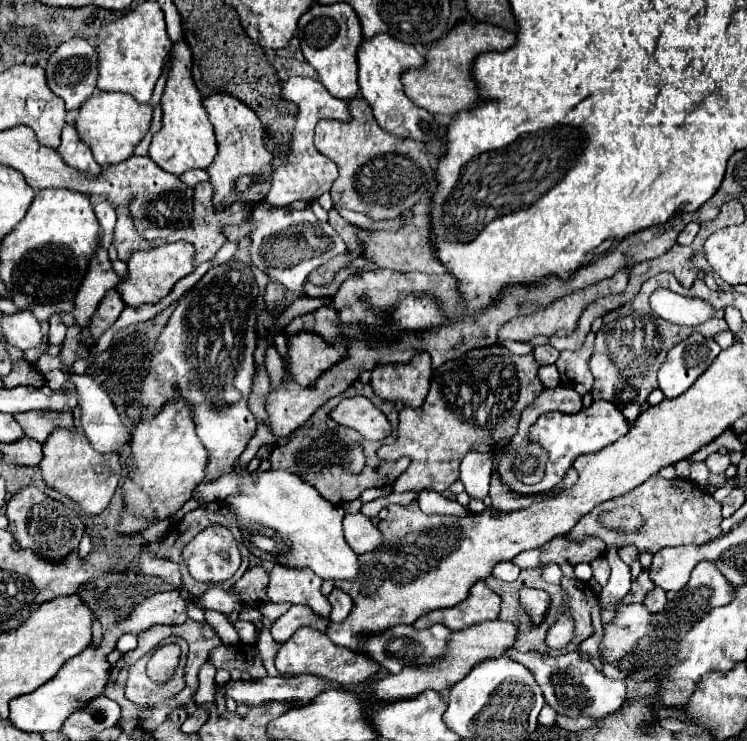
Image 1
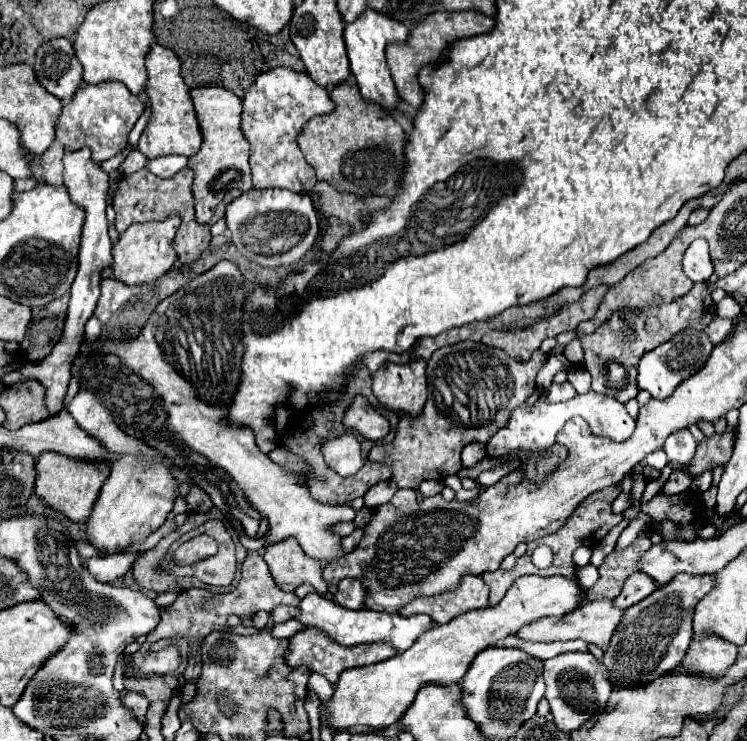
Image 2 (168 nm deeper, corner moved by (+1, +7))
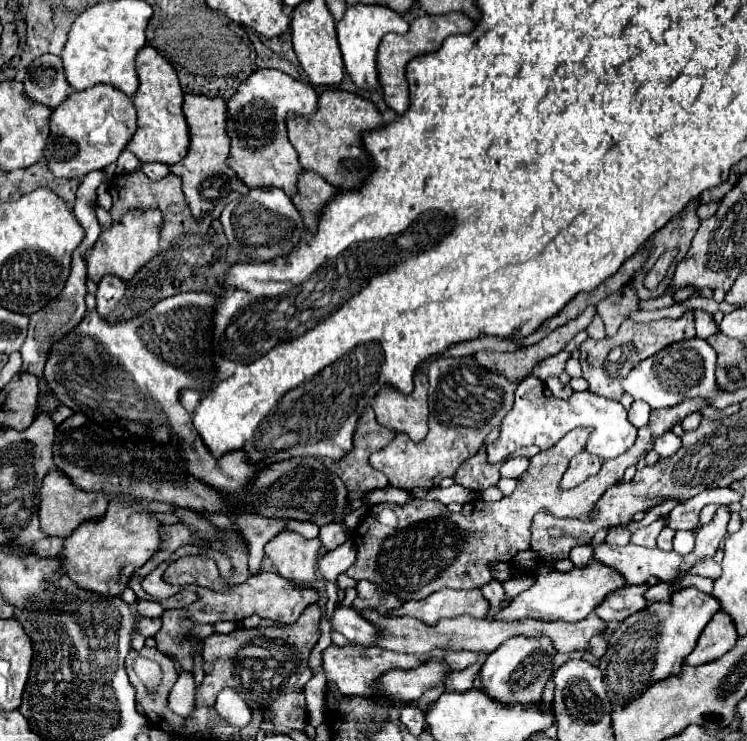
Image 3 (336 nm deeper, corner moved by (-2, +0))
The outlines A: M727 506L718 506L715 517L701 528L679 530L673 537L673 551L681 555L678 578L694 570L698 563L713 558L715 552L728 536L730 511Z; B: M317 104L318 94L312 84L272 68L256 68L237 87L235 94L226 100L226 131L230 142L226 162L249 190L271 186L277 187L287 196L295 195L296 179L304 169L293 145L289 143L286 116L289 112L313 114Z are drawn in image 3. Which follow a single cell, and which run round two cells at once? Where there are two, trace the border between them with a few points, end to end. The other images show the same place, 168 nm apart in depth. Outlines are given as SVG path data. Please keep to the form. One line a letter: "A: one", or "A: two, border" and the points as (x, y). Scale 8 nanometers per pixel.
A: two, border (696, 529), (694, 533), (694, 546), (682, 557)
B: one

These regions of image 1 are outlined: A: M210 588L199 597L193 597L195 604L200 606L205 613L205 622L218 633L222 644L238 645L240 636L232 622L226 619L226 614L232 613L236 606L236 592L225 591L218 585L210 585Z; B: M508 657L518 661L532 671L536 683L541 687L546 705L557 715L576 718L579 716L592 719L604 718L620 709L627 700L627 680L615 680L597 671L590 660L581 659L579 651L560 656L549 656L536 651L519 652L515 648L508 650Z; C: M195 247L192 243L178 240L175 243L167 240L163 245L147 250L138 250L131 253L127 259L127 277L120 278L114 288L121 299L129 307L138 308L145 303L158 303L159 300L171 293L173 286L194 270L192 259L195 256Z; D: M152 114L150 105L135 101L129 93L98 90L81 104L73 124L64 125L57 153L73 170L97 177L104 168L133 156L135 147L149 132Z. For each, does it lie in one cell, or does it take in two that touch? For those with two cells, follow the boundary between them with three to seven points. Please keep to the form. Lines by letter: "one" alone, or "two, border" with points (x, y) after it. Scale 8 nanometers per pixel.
A: two, border (200, 606), (218, 610), (225, 614)
B: one
C: one
D: two, border (73, 124), (77, 135), (90, 149), (94, 160), (103, 168)

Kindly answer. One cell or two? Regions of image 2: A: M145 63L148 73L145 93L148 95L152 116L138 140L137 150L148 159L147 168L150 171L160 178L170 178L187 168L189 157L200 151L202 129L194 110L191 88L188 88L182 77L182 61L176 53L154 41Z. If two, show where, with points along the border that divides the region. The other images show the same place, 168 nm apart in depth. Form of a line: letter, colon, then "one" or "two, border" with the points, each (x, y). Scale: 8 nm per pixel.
A: two, border (188, 157), (181, 154), (170, 154), (148, 160)

